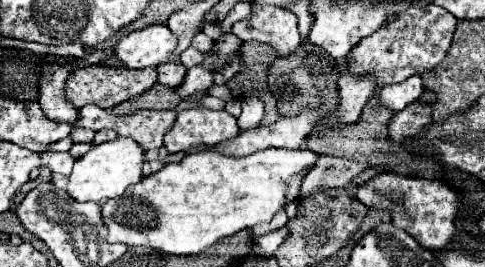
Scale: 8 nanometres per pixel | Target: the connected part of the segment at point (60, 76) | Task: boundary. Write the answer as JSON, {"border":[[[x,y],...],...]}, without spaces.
{"border":[[[59,65],[45,67],[41,77],[41,87],[39,87],[41,89],[39,105],[51,121],[75,125],[79,119],[79,111],[65,97],[67,77],[69,77],[69,67],[59,67]]]}

